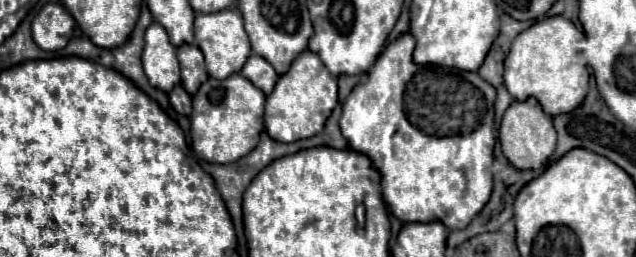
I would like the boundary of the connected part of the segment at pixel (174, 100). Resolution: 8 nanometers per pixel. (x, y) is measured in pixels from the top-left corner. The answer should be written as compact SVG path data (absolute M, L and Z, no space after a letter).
M177 85L168 93L169 102L174 111L179 115L189 116L192 112L192 96L182 87Z

